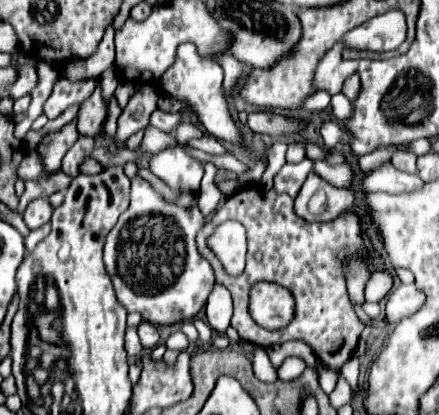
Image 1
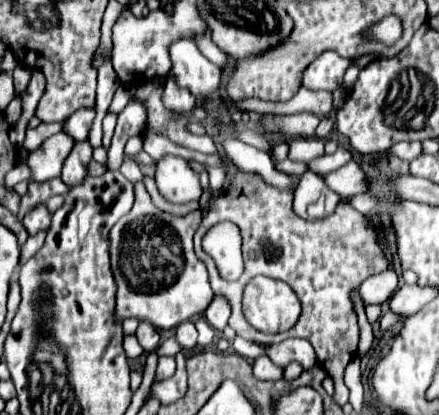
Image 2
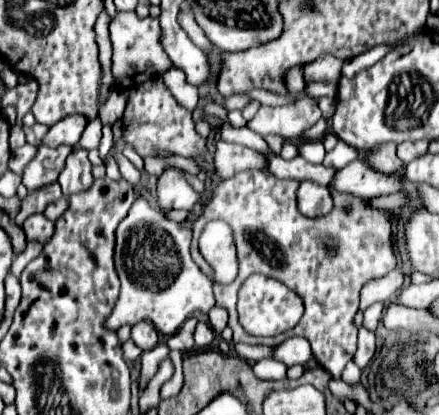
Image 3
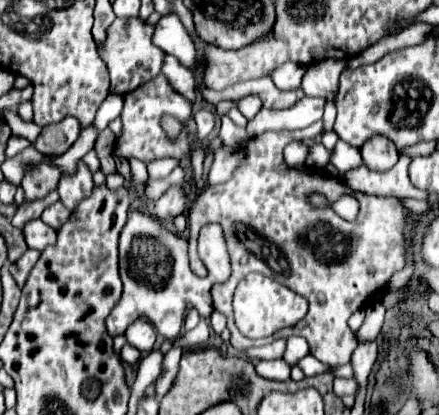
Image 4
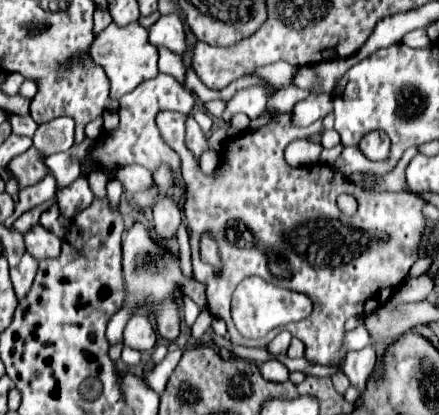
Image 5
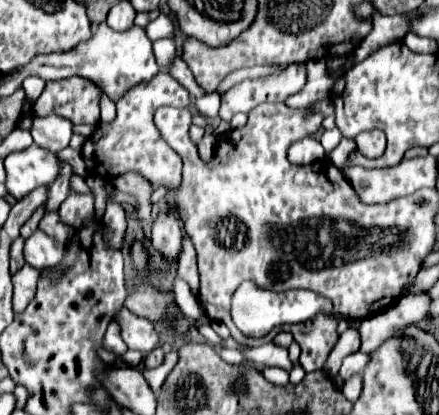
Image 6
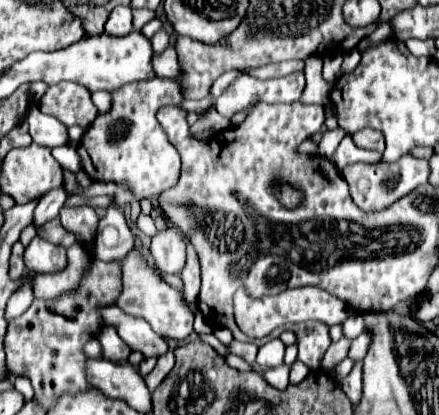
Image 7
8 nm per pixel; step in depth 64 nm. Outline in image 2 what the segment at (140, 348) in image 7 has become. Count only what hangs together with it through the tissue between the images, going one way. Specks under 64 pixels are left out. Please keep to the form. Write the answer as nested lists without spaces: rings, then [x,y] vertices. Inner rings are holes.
[[[140,322],[140,324],[138,324],[136,338],[138,338],[140,346],[142,346],[146,352],[156,350],[156,348],[158,348],[158,342],[160,342],[158,330],[156,330],[152,324],[148,324],[148,322]]]

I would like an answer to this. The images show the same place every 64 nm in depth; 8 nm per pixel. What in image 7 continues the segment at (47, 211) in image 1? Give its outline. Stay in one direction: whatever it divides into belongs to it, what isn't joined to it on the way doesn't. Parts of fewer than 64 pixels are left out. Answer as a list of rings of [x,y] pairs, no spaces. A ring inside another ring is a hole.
[[[34,238],[24,252],[26,268],[38,274],[56,274],[68,266],[68,256],[64,246],[50,244],[42,238]]]

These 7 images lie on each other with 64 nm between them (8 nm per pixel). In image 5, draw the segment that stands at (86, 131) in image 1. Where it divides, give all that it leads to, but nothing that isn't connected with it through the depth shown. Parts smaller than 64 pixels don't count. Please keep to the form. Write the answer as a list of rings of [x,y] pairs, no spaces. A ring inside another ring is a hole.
[[[54,118],[38,126],[34,134],[34,146],[46,156],[56,152],[66,152],[74,142],[74,120]]]

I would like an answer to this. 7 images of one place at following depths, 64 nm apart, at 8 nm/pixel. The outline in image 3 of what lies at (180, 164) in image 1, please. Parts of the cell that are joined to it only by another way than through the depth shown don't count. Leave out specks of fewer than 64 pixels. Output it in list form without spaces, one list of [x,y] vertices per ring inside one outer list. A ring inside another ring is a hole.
[[[166,170],[158,178],[158,206],[162,210],[192,208],[198,202],[198,192],[182,178],[180,170]]]

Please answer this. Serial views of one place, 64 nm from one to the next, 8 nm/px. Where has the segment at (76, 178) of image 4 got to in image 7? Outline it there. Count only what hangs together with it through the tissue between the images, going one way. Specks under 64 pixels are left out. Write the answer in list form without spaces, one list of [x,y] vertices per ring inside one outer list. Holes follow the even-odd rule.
[[[62,208],[60,210],[60,220],[62,226],[76,236],[76,240],[82,246],[88,246],[96,238],[96,228],[98,228],[98,216],[92,208]]]

